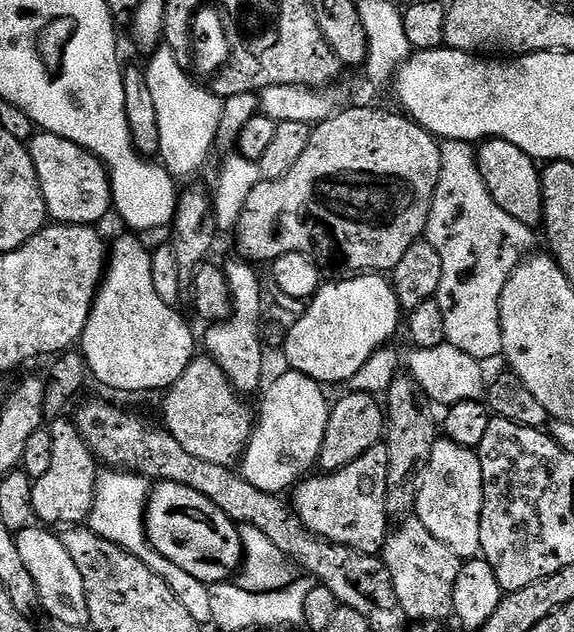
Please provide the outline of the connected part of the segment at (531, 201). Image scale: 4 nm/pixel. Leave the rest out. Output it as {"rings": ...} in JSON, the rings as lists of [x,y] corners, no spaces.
{"rings":[[[488,139],[478,144],[477,162],[485,189],[489,189],[493,201],[497,201],[497,205],[501,205],[509,217],[521,221],[529,228],[538,228],[543,222],[543,194],[539,181],[541,171],[536,160],[530,159],[509,141]]]}

